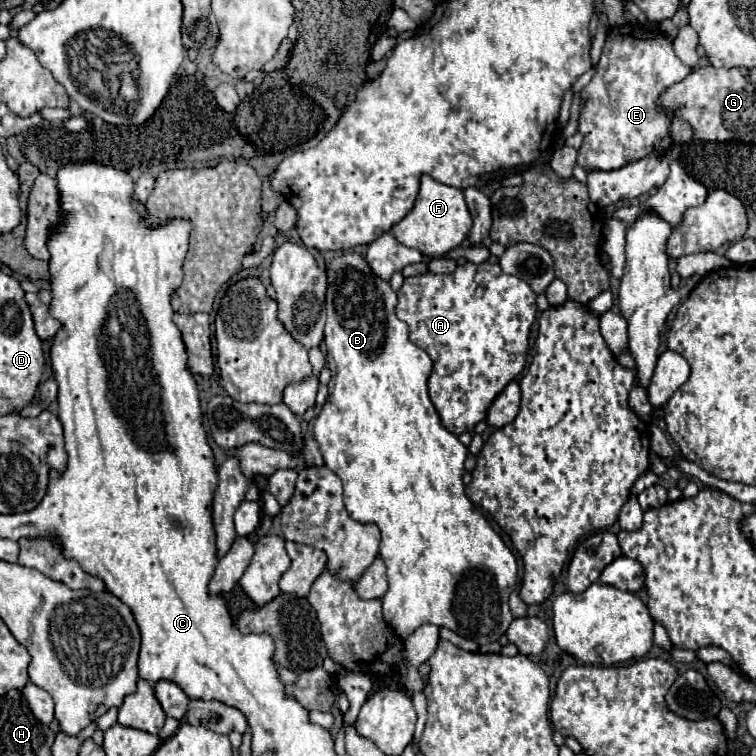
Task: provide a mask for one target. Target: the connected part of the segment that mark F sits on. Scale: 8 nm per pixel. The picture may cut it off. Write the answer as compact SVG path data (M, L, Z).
M421 176L421 188L417 194L417 202L413 210L391 228L391 234L405 246L417 248L425 256L443 256L449 250L457 248L471 230L471 214L467 210L463 192L453 186L445 186L431 176Z

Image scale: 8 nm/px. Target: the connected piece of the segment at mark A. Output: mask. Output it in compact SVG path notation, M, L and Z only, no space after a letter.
M465 262L465 264L457 266L455 272L451 272L451 274L437 276L437 274L427 272L427 274L419 274L419 276L405 278L405 282L403 282L401 290L397 292L397 296L399 296L397 316L399 316L399 320L403 320L403 322L409 326L409 340L411 340L415 346L423 348L423 350L431 356L431 360L433 360L433 372L431 372L431 376L429 376L429 398L431 398L431 402L433 402L433 406L435 406L435 410L437 410L437 414L439 414L443 426L445 426L449 432L453 432L455 436L473 430L473 426L475 426L477 422L485 420L487 408L489 408L489 404L493 402L493 398L495 398L513 378L517 378L517 374L523 370L523 366L525 366L525 362L527 362L529 330L531 330L531 324L535 322L535 316L537 316L537 304L535 304L537 294L529 288L529 284L527 284L525 280L521 280L521 278L517 278L517 276L511 276L511 274L505 274L499 264L489 264L489 262L473 264L473 262Z

